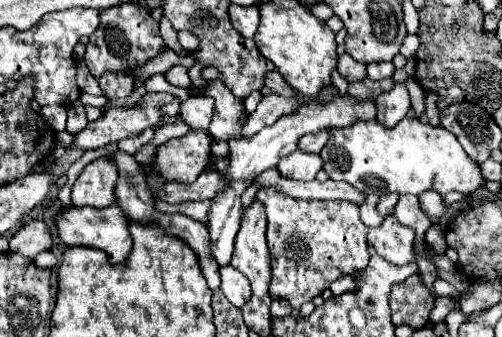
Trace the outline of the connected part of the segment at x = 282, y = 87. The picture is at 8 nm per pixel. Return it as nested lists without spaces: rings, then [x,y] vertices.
[[[270,71],[266,77],[266,87],[272,89],[272,93],[280,93],[284,97],[292,97],[296,95],[294,89],[290,89],[290,85],[284,81],[284,77],[278,71]]]

